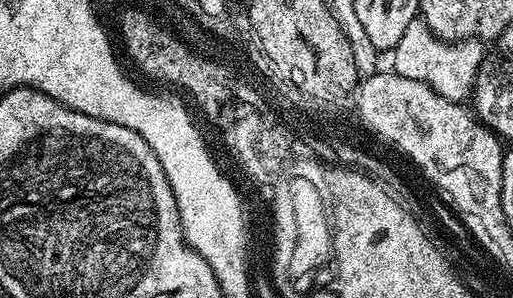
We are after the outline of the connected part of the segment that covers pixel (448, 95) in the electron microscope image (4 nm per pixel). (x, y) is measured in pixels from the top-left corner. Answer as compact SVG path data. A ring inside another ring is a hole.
M418 18L411 22L403 34L403 39L399 40L399 44L391 52L392 69L405 79L419 80L427 84L445 99L462 103L472 93L478 69L486 53L487 48L482 39L468 38L467 41L446 43L437 38L427 28L425 22Z

